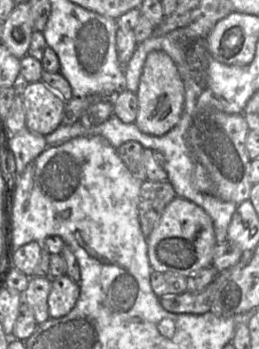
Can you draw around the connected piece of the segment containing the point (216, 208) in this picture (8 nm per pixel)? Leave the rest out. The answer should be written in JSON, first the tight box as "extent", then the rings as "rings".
{"extent":[190,184,237,243],"rings":[[[191,184],[192,196],[190,201],[202,207],[211,217],[217,243],[227,240],[228,227],[232,216],[236,211],[237,204],[221,199],[215,199],[212,194],[196,190]]]}

